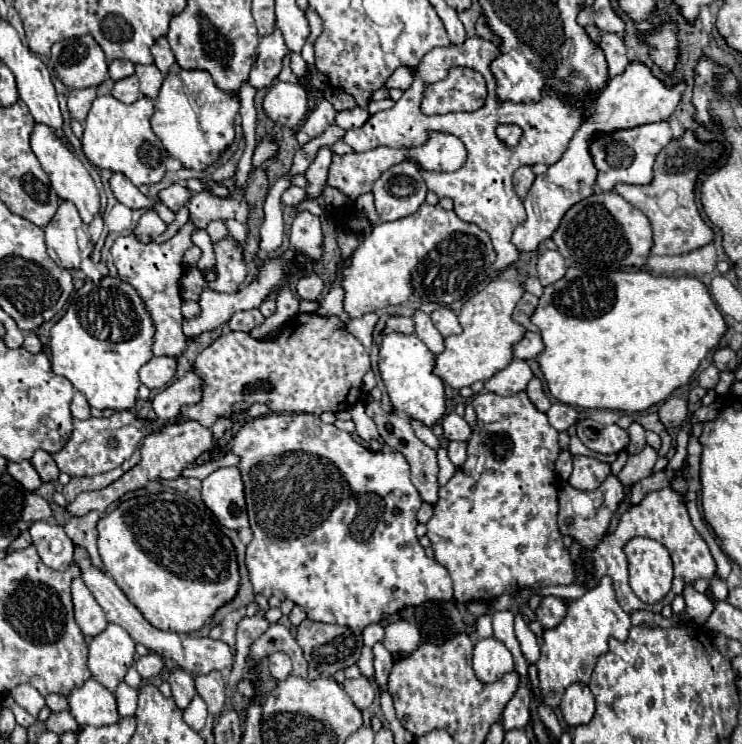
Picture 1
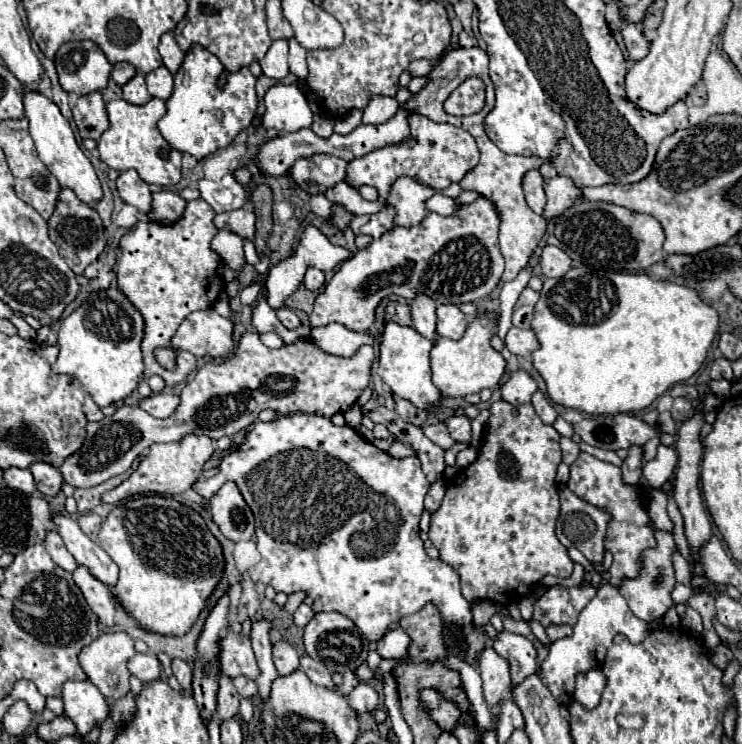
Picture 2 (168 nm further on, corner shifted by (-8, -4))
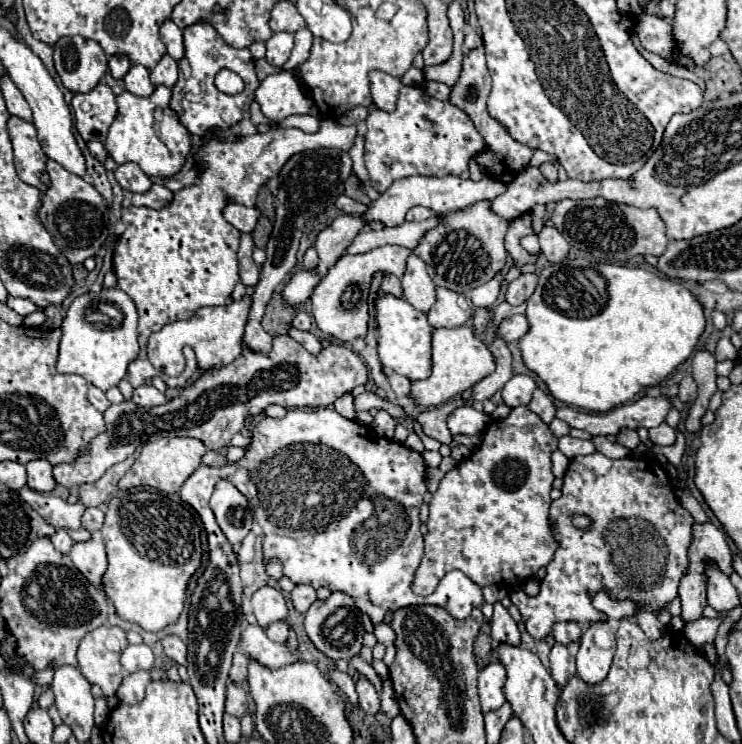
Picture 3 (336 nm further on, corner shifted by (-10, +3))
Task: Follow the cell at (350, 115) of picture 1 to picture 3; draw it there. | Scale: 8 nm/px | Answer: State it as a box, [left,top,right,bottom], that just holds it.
[369,71,401,113]

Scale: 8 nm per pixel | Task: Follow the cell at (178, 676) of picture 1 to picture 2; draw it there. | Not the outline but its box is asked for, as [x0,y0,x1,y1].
[173,658,193,690]

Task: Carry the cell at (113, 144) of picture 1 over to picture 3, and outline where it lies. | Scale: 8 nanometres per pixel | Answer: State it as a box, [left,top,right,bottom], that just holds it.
[105,85,191,177]

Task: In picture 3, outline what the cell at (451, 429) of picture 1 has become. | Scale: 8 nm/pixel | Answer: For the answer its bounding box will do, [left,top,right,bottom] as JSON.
[449,405,489,435]

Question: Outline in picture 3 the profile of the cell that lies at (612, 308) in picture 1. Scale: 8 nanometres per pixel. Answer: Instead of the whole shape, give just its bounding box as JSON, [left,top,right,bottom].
[519,259,705,413]

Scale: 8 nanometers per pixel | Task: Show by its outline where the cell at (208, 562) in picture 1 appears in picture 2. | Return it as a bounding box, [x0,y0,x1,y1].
[99,496,223,636]

